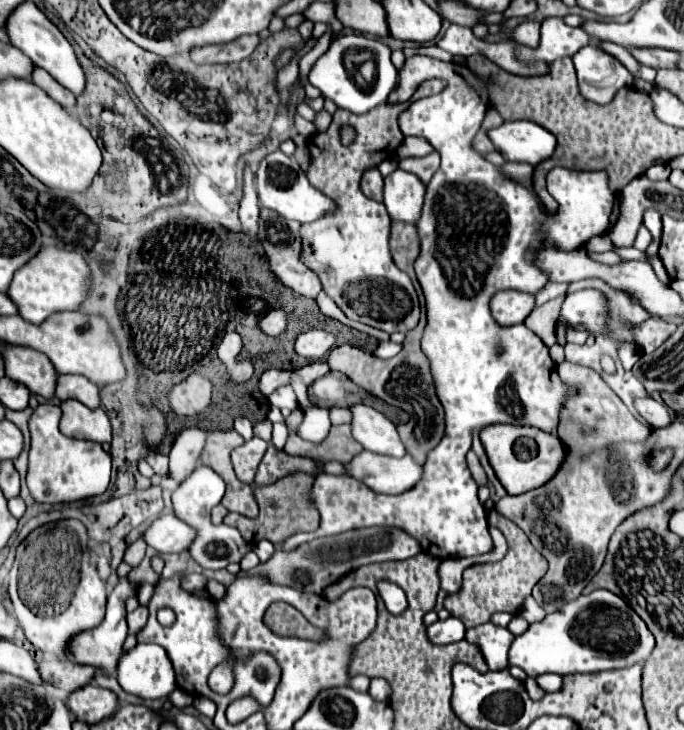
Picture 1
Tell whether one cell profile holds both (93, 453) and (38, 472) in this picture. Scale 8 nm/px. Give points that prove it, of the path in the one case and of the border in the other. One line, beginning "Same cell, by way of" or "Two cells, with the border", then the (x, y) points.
Same cell, by way of (66, 465)

